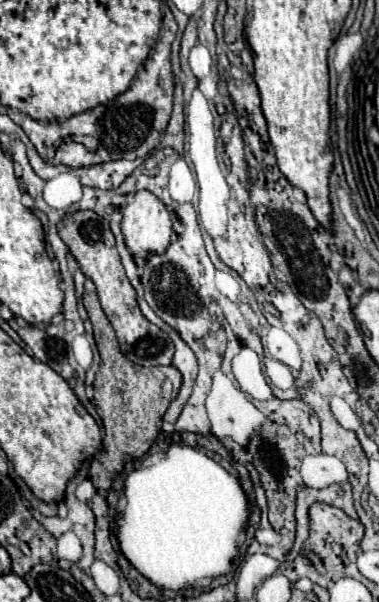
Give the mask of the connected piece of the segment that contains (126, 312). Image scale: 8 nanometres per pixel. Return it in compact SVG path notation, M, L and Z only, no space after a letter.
M78 211L72 215L64 215L64 219L58 223L58 233L60 233L60 239L66 243L66 247L70 249L70 253L74 255L74 259L78 261L82 273L94 281L100 297L100 305L110 325L116 331L122 355L142 367L172 365L172 357L174 357L172 341L164 331L160 331L156 325L146 321L146 317L140 313L136 303L136 291L128 283L108 221L96 215L94 211Z

